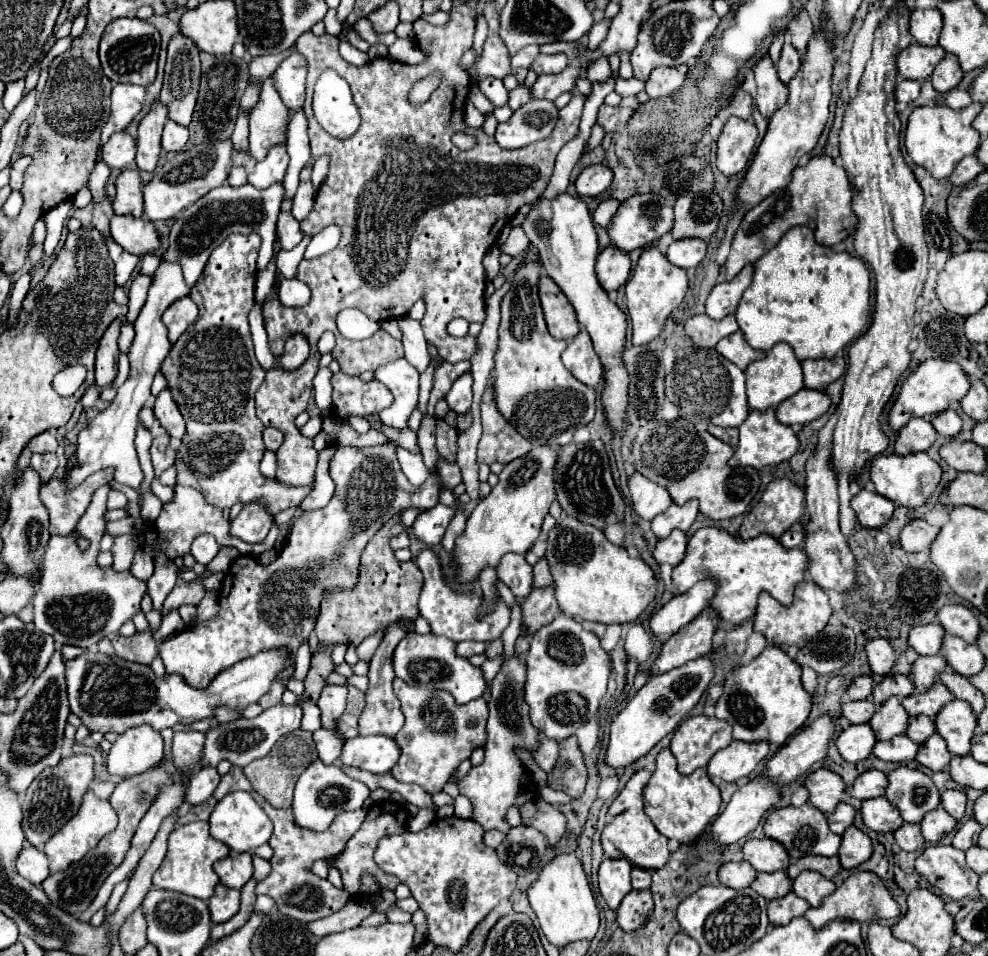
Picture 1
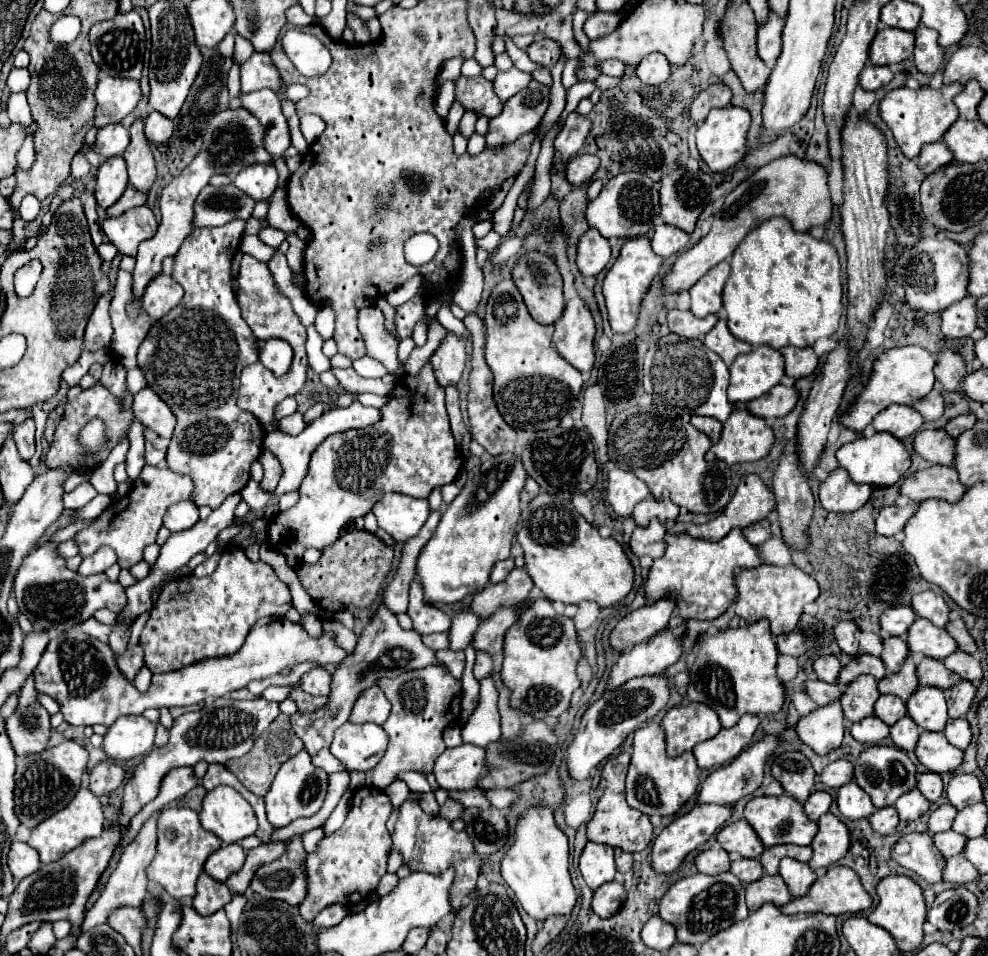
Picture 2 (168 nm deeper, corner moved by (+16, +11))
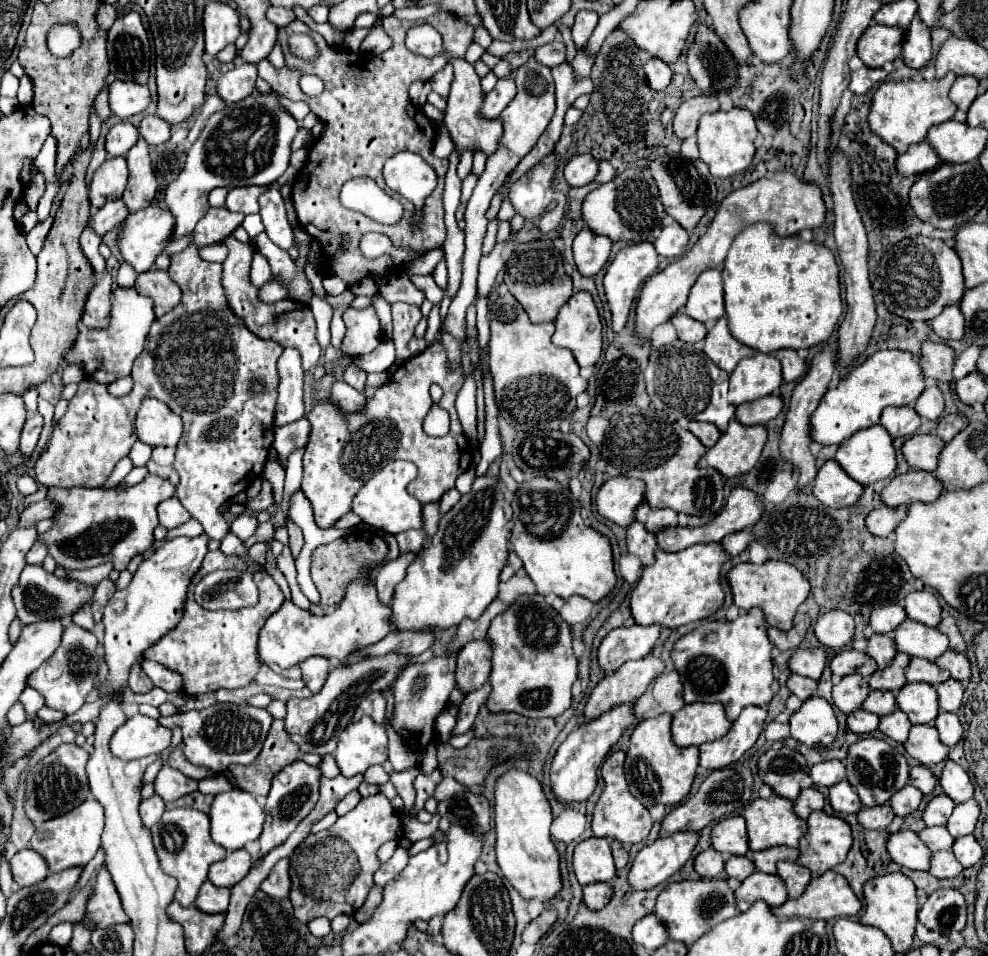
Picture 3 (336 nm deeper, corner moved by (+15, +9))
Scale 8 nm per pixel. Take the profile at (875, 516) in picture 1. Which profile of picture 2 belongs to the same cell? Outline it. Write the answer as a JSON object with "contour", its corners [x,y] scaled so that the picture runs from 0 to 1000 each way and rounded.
{"contour":[[[848,488],[840,499],[830,505],[830,526],[836,535],[858,537],[877,528],[883,518],[883,509],[862,503],[856,491]]]}

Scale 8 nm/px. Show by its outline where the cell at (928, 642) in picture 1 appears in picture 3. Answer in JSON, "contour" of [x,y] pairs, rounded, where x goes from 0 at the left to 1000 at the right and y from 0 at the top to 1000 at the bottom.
{"contour":[[[900,633],[900,635],[888,635],[880,643],[880,654],[886,662],[904,662],[906,656],[916,647],[916,639],[912,633]]]}

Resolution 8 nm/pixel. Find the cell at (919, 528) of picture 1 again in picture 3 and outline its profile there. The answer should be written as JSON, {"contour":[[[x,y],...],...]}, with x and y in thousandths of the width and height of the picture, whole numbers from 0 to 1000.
{"contour":[[[892,528],[880,537],[878,551],[888,562],[902,562],[906,551],[916,543],[916,537],[918,537],[918,528],[912,528],[912,530]]]}

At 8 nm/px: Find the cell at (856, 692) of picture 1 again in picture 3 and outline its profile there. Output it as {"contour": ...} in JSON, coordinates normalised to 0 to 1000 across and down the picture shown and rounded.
{"contour":[[[831,677],[805,679],[803,685],[799,687],[799,702],[827,712],[833,704],[835,694],[837,694],[837,685]]]}

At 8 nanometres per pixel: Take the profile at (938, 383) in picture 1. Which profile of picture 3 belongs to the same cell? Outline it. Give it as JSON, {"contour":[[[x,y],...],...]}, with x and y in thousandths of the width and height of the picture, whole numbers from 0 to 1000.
{"contour":[[[888,367],[861,386],[847,405],[841,405],[821,434],[821,459],[829,465],[851,465],[863,451],[890,442],[890,434],[900,424],[926,424],[934,411],[934,390],[920,367]]]}

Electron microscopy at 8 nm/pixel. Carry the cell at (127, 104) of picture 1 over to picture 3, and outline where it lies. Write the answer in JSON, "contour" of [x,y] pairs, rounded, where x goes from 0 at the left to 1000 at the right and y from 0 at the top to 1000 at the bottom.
{"contour":[[[116,85],[110,95],[110,108],[112,108],[112,116],[118,122],[129,124],[137,118],[147,116],[149,110],[153,108],[153,99],[151,99],[149,89]]]}

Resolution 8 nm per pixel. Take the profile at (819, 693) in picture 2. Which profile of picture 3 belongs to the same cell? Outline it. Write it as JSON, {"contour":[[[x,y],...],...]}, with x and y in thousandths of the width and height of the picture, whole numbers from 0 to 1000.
{"contour":[[[799,706],[799,710],[797,710],[797,721],[799,721],[803,727],[807,727],[811,733],[815,733],[815,731],[819,731],[819,729],[825,725],[827,712],[823,712],[823,710],[819,710],[819,708],[811,708],[811,706]]]}

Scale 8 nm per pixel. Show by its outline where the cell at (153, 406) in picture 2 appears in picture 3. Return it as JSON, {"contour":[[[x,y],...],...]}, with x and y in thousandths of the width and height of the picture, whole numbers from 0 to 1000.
{"contour":[[[147,417],[137,440],[141,461],[153,468],[177,468],[183,453],[185,440],[167,422],[159,417]]]}

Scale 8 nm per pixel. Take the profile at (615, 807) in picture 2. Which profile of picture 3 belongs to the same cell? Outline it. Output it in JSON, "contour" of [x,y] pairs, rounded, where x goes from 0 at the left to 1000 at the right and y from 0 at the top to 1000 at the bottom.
{"contour":[[[620,786],[610,802],[608,802],[608,811],[612,815],[612,825],[600,846],[600,857],[598,857],[598,865],[600,865],[600,873],[602,876],[614,876],[614,878],[624,878],[633,884],[641,884],[645,880],[655,878],[657,869],[659,869],[659,853],[657,848],[649,842],[649,838],[641,836],[641,832],[637,829],[635,817],[633,817],[633,809],[631,809],[631,796],[633,796],[633,788],[631,786]]]}

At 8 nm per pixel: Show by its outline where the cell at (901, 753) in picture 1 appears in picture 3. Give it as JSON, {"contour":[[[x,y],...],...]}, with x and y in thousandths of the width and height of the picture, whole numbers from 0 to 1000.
{"contour":[[[867,742],[863,744],[863,748],[857,748],[857,760],[867,769],[880,769],[888,765],[888,758],[890,758],[890,750],[880,744]]]}

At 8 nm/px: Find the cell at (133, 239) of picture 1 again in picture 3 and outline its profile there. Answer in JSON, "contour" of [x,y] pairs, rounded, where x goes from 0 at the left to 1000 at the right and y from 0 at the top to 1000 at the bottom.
{"contour":[[[151,214],[122,233],[120,260],[124,271],[141,286],[151,283],[157,269],[167,260],[175,246],[177,229],[169,219]]]}

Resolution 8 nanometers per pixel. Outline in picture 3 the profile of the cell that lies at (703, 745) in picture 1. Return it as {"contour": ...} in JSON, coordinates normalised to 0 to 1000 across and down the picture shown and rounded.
{"contour":[[[697,735],[681,748],[681,775],[685,781],[726,775],[738,765],[730,735]]]}

